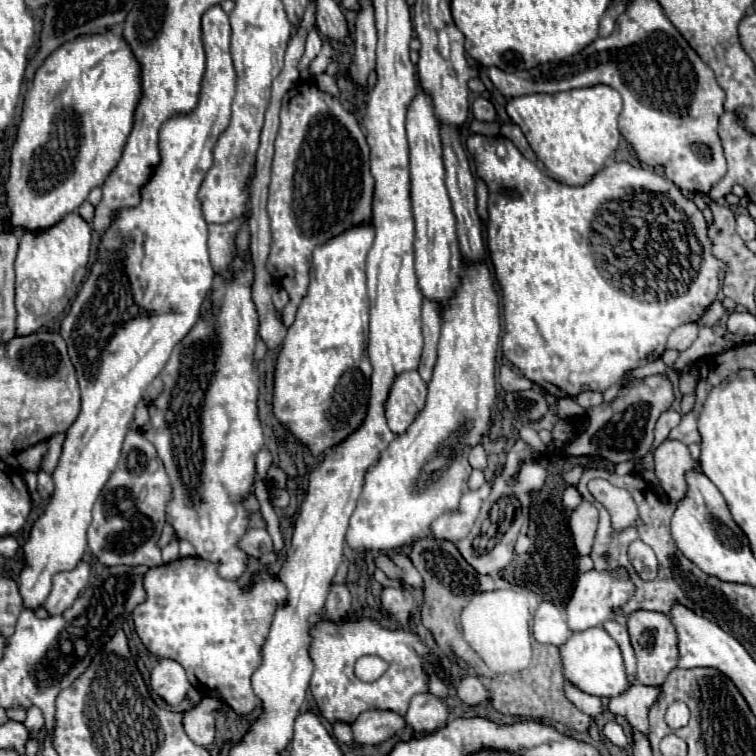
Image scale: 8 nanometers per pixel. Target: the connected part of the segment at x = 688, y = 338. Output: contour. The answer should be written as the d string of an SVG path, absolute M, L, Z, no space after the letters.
M696 323L676 327L668 337L668 349L684 351L684 349L688 349L692 345L694 339L696 339Z

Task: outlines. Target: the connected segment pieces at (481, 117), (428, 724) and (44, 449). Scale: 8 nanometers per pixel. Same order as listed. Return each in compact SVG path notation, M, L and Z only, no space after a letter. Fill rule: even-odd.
M484 97L474 99L474 103L472 103L472 115L478 121L494 121L496 119L496 111L494 111L492 103Z
M432 693L414 695L410 709L406 713L406 727L414 733L432 733L446 725L448 709Z
M42 441L42 443L36 443L34 447L18 453L18 465L22 471L34 471L38 473L40 471L40 465L42 465L42 459L46 457L48 453L48 443Z

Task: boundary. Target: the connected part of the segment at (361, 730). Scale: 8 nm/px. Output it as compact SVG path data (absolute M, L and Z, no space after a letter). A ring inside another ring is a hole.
M364 711L352 723L354 739L360 745L380 745L400 729L404 729L404 717L392 711Z

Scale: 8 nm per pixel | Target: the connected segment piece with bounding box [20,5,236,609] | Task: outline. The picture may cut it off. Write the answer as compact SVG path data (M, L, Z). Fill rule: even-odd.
M220 5L210 7L202 15L202 41L206 51L206 73L202 81L198 109L188 115L176 115L168 119L160 129L160 155L162 163L154 171L154 177L142 189L142 201L134 209L122 211L98 245L98 261L92 265L90 275L84 279L70 313L64 317L60 335L68 345L70 359L76 367L76 377L82 393L82 409L78 419L66 431L64 449L58 461L54 477L54 495L46 505L40 519L30 531L30 539L24 545L26 567L20 573L20 595L28 609L40 607L50 589L52 577L58 571L74 569L86 551L86 529L92 521L92 505L108 481L120 457L124 435L134 419L138 401L150 381L162 371L174 345L178 345L190 327L198 321L200 305L208 295L214 269L208 261L208 229L200 211L198 189L212 167L212 151L230 123L230 107L236 95L236 71L230 57L230 21ZM132 307L138 307L138 315L132 315Z

